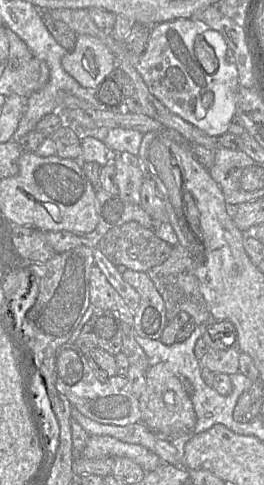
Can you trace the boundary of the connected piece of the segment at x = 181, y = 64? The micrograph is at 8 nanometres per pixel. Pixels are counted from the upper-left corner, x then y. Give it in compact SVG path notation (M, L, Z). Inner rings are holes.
M190 18L175 19L151 27L146 50L141 55L131 54L131 64L142 77L149 92L167 109L186 122L204 131L209 136L218 138L228 132L230 122L235 116L236 97L239 88L237 66L235 63L228 61L227 51L228 46L223 36L219 32L210 29L208 25ZM199 34L212 47L217 57L218 68L213 74L205 72L194 53L194 42Z

